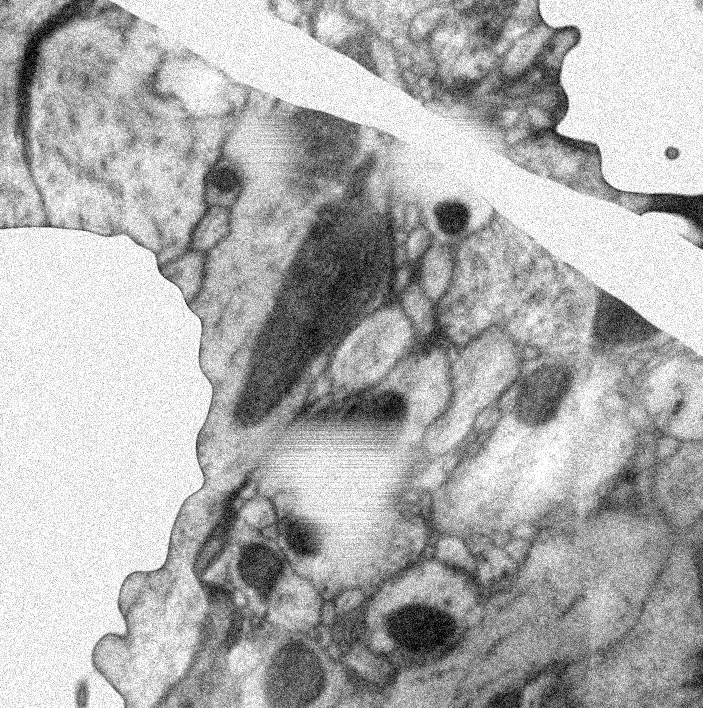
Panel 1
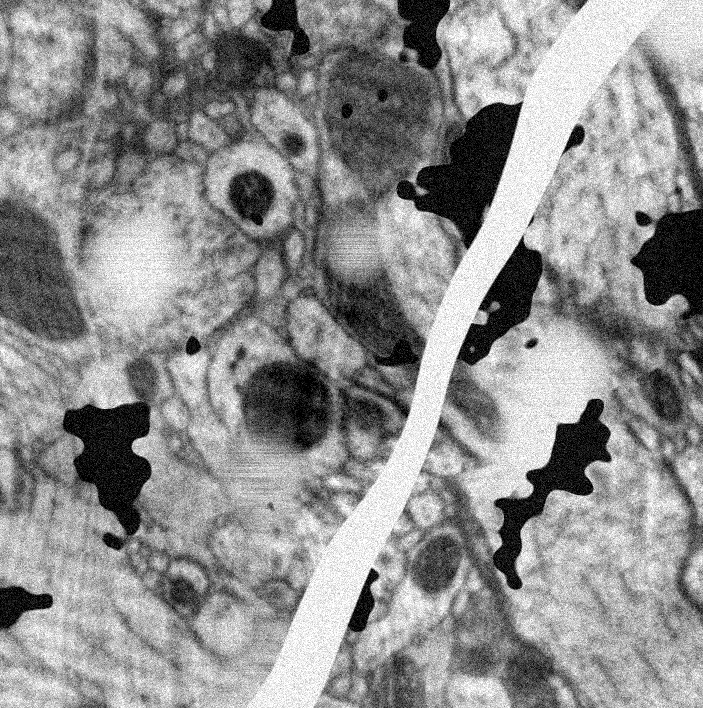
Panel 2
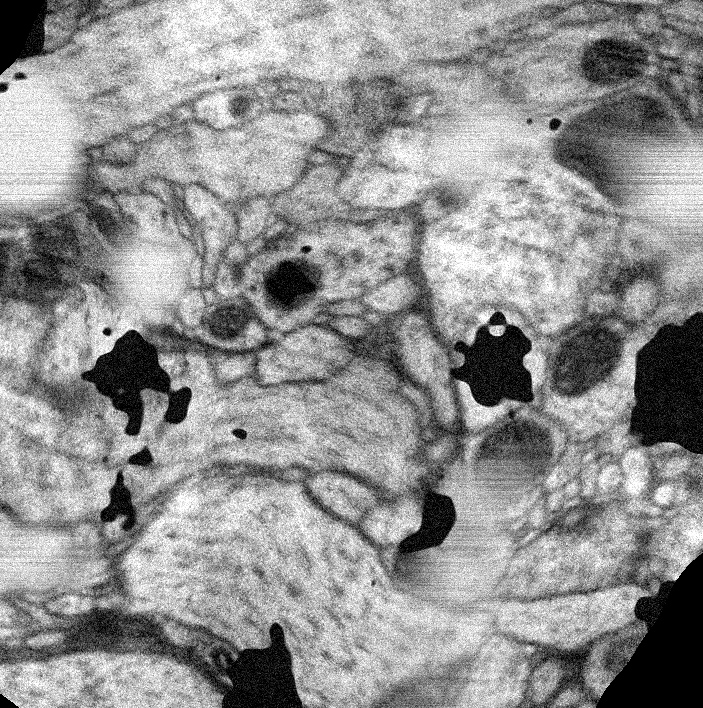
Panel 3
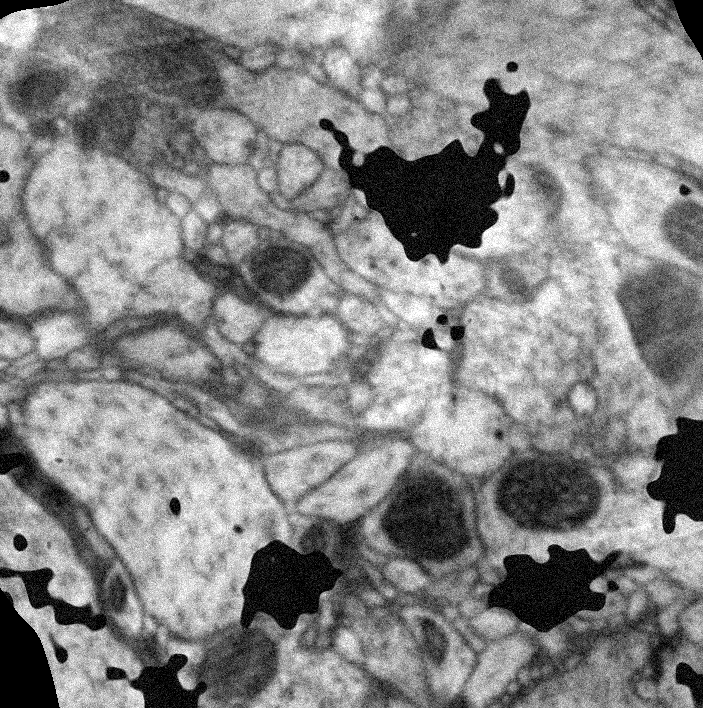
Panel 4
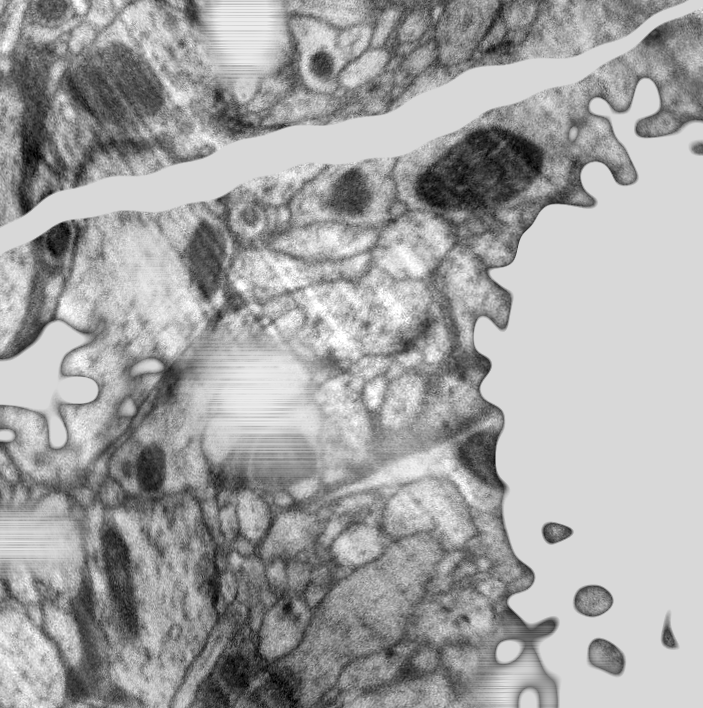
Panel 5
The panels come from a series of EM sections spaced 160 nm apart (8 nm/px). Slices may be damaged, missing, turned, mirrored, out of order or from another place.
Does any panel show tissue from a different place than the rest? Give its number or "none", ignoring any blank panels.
none

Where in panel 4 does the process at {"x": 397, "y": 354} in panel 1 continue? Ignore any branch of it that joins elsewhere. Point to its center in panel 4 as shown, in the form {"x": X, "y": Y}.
{"x": 293, "y": 343}

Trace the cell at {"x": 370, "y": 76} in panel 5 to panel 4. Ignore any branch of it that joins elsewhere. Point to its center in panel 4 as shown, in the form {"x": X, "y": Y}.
{"x": 493, "y": 623}

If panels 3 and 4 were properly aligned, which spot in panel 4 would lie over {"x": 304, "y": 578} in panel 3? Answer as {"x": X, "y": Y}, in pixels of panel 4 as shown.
{"x": 218, "y": 528}

